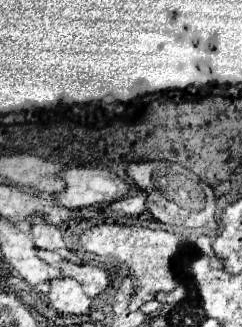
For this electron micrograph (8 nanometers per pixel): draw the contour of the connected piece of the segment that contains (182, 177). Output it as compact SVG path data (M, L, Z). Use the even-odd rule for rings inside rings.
M134 161L128 165L126 173L136 183L138 189L148 193L146 211L156 221L178 225L178 227L192 227L192 229L208 229L208 231L218 229L214 219L216 215L214 191L190 169L170 161Z

